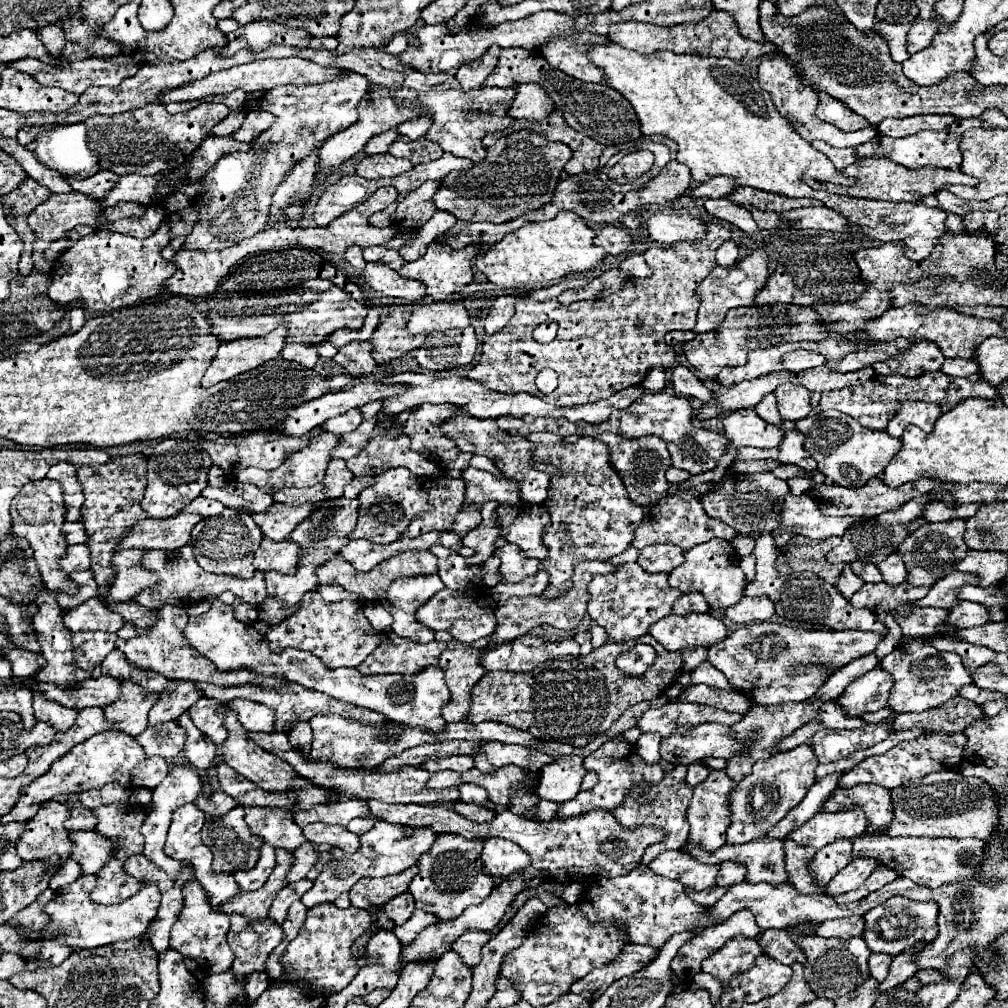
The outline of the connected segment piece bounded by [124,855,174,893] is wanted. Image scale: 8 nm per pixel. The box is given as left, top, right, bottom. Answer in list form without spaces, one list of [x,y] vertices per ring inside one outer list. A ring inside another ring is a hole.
[[[134,855],[132,859],[128,859],[124,869],[128,871],[128,875],[132,875],[140,881],[154,883],[162,893],[174,885],[174,881],[168,875],[164,875],[164,871],[160,867],[156,867],[152,861],[148,861],[144,855]]]

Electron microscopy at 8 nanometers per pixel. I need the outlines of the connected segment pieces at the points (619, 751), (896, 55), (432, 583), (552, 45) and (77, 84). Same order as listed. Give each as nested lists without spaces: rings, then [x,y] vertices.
[[[622,735],[612,737],[610,741],[606,741],[598,751],[594,751],[590,757],[584,759],[584,765],[592,765],[592,769],[598,775],[598,781],[592,789],[588,791],[580,791],[572,801],[566,801],[560,805],[558,809],[558,819],[570,819],[576,815],[582,815],[584,811],[592,811],[592,809],[604,809],[604,811],[612,811],[618,805],[624,803],[624,795],[628,793],[628,789],[640,781],[660,781],[664,777],[664,769],[660,763],[648,765],[640,755],[636,745],[630,745]]]
[[[878,23],[874,27],[874,31],[886,41],[888,49],[890,49],[890,57],[896,63],[906,61],[910,55],[906,53],[906,33],[912,25],[892,25],[892,23]]]
[[[438,575],[396,579],[388,587],[388,593],[382,601],[384,609],[392,615],[392,631],[416,643],[430,643],[434,639],[434,631],[428,631],[428,627],[420,625],[414,615],[418,607],[424,605],[442,587],[444,583]]]
[[[584,33],[574,35],[572,39],[552,39],[544,47],[540,47],[542,57],[556,69],[566,75],[586,81],[586,83],[604,83],[606,75],[588,59],[588,51],[594,45],[610,45],[612,41],[604,35]]]
[[[118,55],[112,59],[100,59],[100,57],[84,59],[84,61],[74,61],[74,63],[68,63],[62,67],[52,67],[52,65],[40,63],[38,59],[18,59],[18,61],[10,63],[10,67],[34,77],[38,83],[48,85],[48,87],[60,87],[60,89],[66,89],[68,93],[74,93],[74,95],[82,95],[86,89],[100,87],[100,85],[118,87],[126,77],[134,77],[142,65],[144,65],[144,61],[136,61],[130,55]]]

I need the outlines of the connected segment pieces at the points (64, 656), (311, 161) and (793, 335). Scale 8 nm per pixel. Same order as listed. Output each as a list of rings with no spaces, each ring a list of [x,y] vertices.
[[[46,587],[40,589],[40,595],[34,599],[34,605],[38,607],[36,615],[34,615],[34,631],[38,633],[38,643],[42,647],[42,655],[44,659],[48,659],[48,667],[44,667],[44,671],[40,671],[40,675],[36,675],[38,679],[61,679],[56,680],[53,683],[62,685],[64,687],[72,687],[72,683],[80,683],[84,681],[90,671],[82,671],[80,667],[74,667],[76,665],[76,659],[74,659],[74,653],[72,653],[72,635],[68,627],[65,627],[62,623],[62,613],[60,613],[60,607],[58,607],[58,601],[56,601],[56,595],[52,595]]]
[[[318,151],[310,153],[306,159],[296,163],[296,167],[286,175],[284,183],[276,189],[276,193],[272,197],[270,225],[276,225],[276,227],[302,227],[302,223],[298,219],[288,221],[282,215],[282,211],[288,203],[294,203],[294,199],[300,201],[302,205],[304,205],[304,201],[312,199],[312,183],[314,183],[316,163],[318,163]]]
[[[776,305],[776,307],[754,307],[744,315],[728,315],[716,331],[700,333],[694,341],[684,345],[684,355],[688,363],[698,369],[706,379],[716,381],[720,369],[746,365],[746,355],[762,345],[780,345],[788,341],[820,341],[826,339],[824,323],[816,323],[816,313],[810,307],[800,305]]]

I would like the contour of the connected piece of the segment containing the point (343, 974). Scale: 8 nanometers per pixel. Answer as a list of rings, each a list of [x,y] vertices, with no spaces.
[[[324,903],[324,905],[316,905],[314,909],[308,909],[306,923],[302,925],[298,937],[288,945],[286,953],[280,957],[280,963],[284,965],[288,979],[276,979],[272,981],[272,985],[284,983],[284,981],[308,983],[310,987],[314,987],[314,991],[326,993],[326,995],[342,991],[366,963],[366,955],[358,959],[352,955],[352,945],[372,925],[386,931],[394,929],[394,921],[388,919],[384,911],[378,911],[378,915],[372,919],[372,915],[368,915],[366,911],[360,911],[356,907],[338,909],[334,903],[328,903],[328,905]]]

